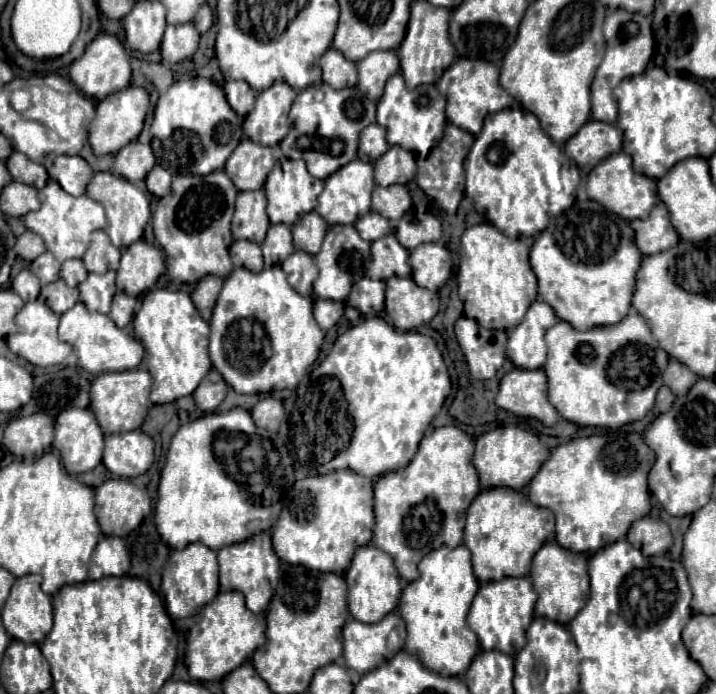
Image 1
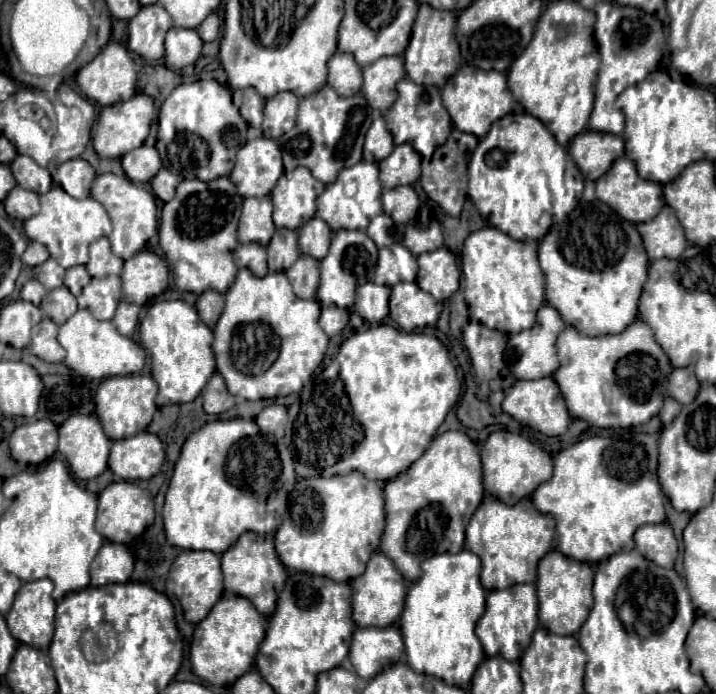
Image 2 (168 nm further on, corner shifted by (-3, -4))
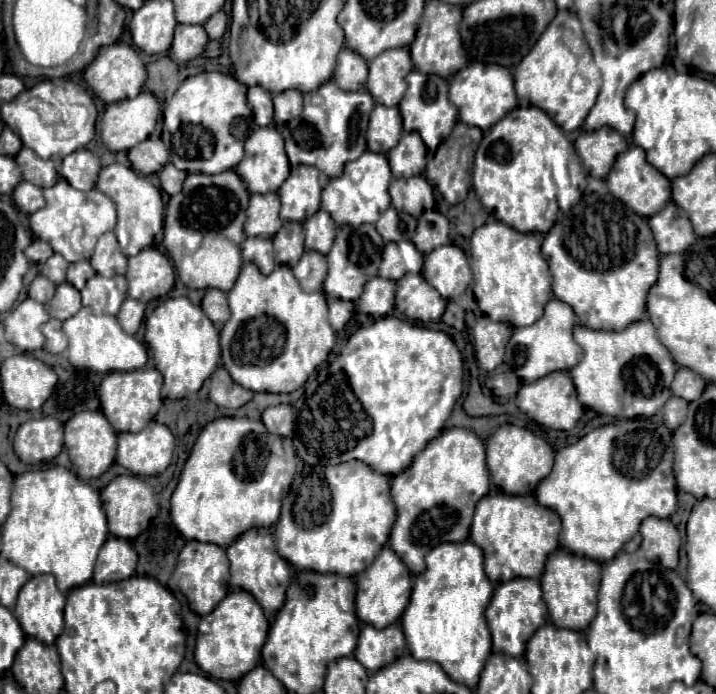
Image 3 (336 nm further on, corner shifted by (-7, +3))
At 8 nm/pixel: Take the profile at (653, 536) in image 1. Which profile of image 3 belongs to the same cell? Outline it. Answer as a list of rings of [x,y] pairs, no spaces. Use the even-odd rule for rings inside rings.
[[[653,516],[645,518],[641,522],[641,536],[641,550],[647,560],[665,568],[677,568],[681,536],[671,520],[661,520]]]

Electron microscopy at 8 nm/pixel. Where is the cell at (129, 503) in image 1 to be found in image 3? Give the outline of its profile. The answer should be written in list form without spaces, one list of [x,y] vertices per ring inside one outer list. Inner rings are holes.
[[[117,476],[115,480],[109,482],[107,488],[101,490],[101,500],[103,500],[103,510],[107,514],[107,524],[109,532],[117,538],[127,538],[133,540],[143,532],[149,522],[157,516],[157,504],[155,504],[155,492],[153,488],[143,482],[137,476]]]

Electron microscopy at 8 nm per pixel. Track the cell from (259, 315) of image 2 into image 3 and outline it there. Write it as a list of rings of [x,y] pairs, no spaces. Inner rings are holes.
[[[245,264],[235,286],[231,292],[227,292],[227,298],[231,318],[221,330],[221,362],[231,372],[231,378],[247,390],[275,394],[293,392],[307,382],[311,372],[327,360],[331,348],[335,346],[335,332],[327,320],[325,296],[321,292],[303,292],[289,266],[279,266],[269,276],[265,276],[255,264]]]

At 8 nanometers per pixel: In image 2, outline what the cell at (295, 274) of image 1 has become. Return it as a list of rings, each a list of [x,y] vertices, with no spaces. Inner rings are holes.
[[[301,255],[293,267],[287,269],[287,277],[293,285],[293,291],[301,299],[315,299],[315,291],[319,285],[319,261],[309,255]]]

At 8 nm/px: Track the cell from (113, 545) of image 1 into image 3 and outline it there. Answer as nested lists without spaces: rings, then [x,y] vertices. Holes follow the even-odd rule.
[[[109,536],[103,548],[99,550],[99,558],[95,564],[93,582],[105,584],[111,580],[125,580],[133,576],[137,568],[137,552],[133,546],[117,536]]]

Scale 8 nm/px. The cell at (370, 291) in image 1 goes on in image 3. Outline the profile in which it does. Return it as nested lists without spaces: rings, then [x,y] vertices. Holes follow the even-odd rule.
[[[375,276],[365,284],[363,296],[355,302],[355,308],[357,312],[369,314],[373,318],[383,318],[394,308],[395,292],[395,281]]]

